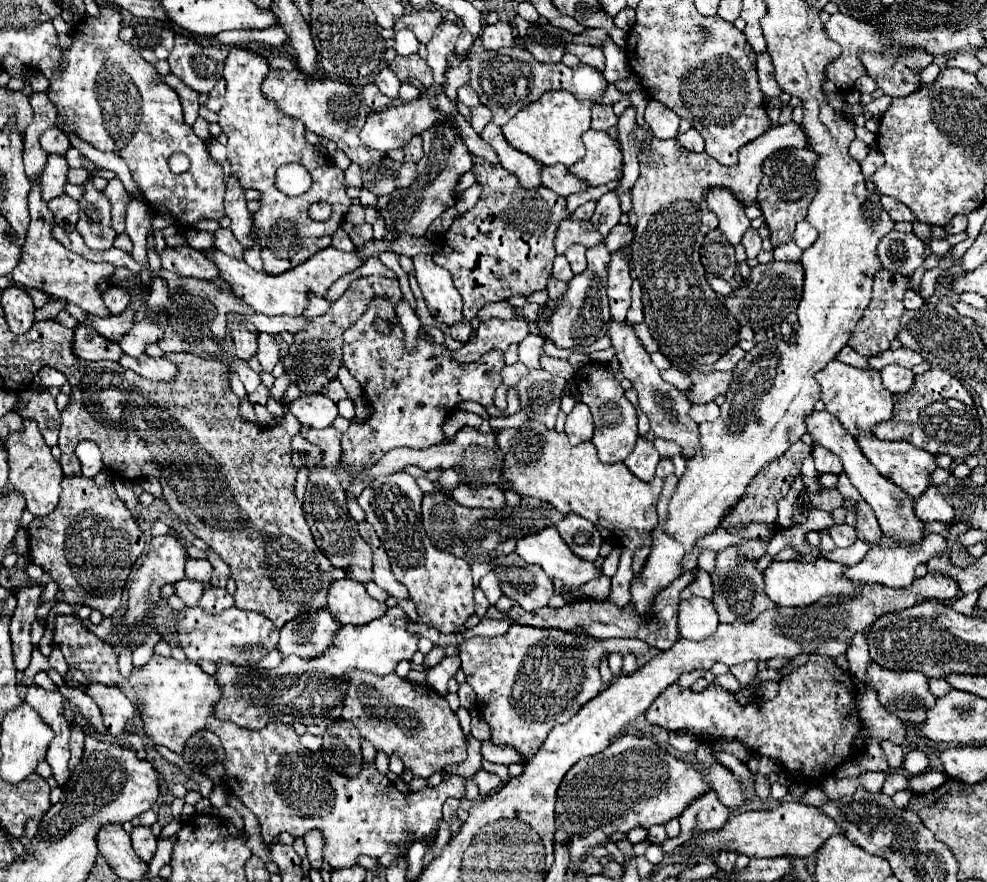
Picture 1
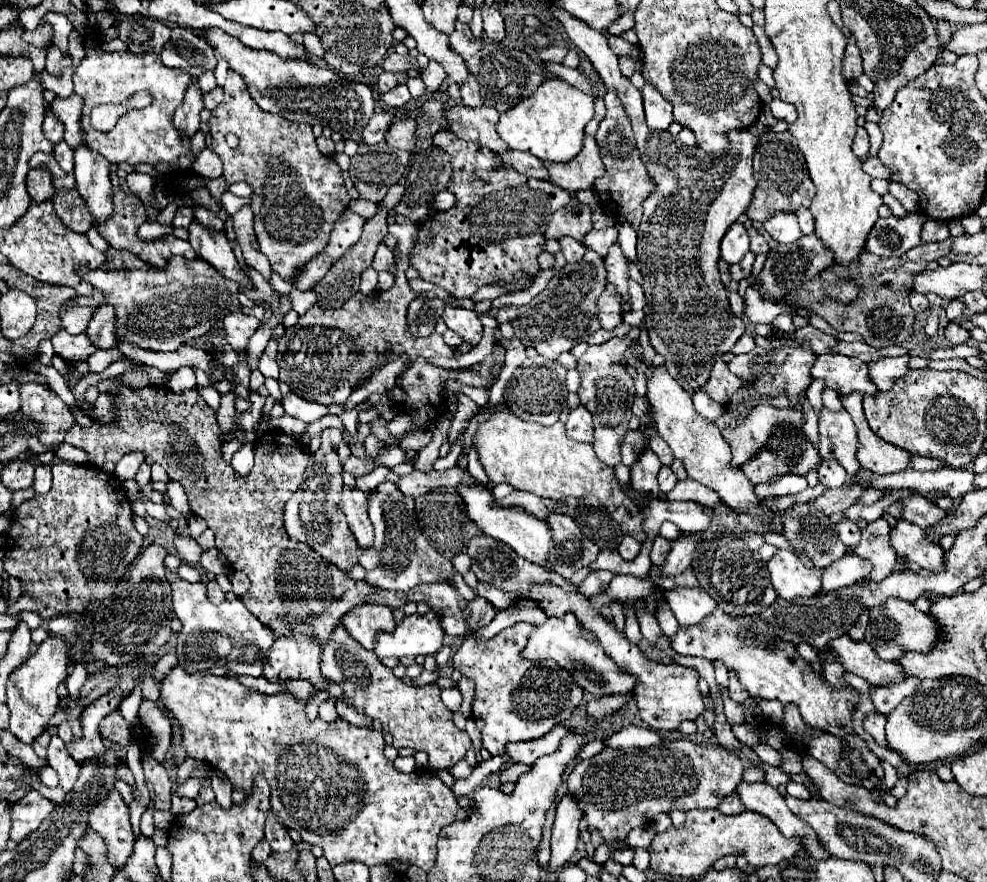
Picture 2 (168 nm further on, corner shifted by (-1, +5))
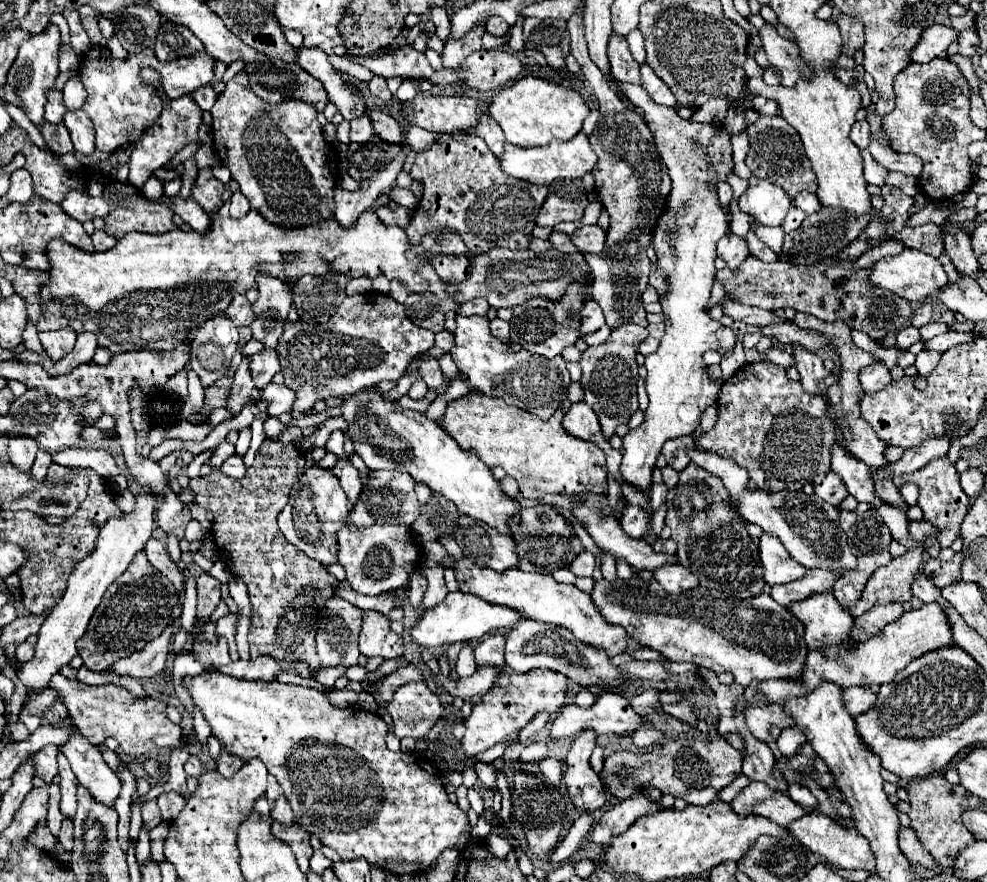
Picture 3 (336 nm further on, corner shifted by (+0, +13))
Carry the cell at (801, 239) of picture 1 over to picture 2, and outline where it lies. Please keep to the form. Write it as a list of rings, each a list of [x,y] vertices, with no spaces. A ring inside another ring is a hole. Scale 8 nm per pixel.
[[[799,207],[797,209],[797,217],[799,217],[799,227],[803,233],[813,233],[815,223],[813,223],[813,215],[807,207]]]

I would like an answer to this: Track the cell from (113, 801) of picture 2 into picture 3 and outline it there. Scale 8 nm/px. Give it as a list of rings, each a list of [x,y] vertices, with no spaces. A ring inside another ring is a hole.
[[[74,731],[70,741],[62,747],[62,753],[68,757],[70,767],[76,773],[80,785],[90,791],[96,803],[114,807],[122,789],[122,781],[106,765],[100,749],[96,745],[90,745],[86,737]]]

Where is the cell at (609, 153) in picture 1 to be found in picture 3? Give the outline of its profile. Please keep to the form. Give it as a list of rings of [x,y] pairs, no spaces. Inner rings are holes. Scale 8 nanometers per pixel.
[[[578,133],[570,141],[554,141],[548,147],[522,149],[522,147],[506,145],[506,153],[500,159],[500,165],[506,171],[506,175],[512,175],[512,177],[536,183],[536,185],[550,185],[556,179],[578,179],[578,177],[584,177],[586,173],[590,173],[594,169],[596,163],[598,163],[596,153],[592,151],[590,141],[588,141],[588,137],[584,133]]]

